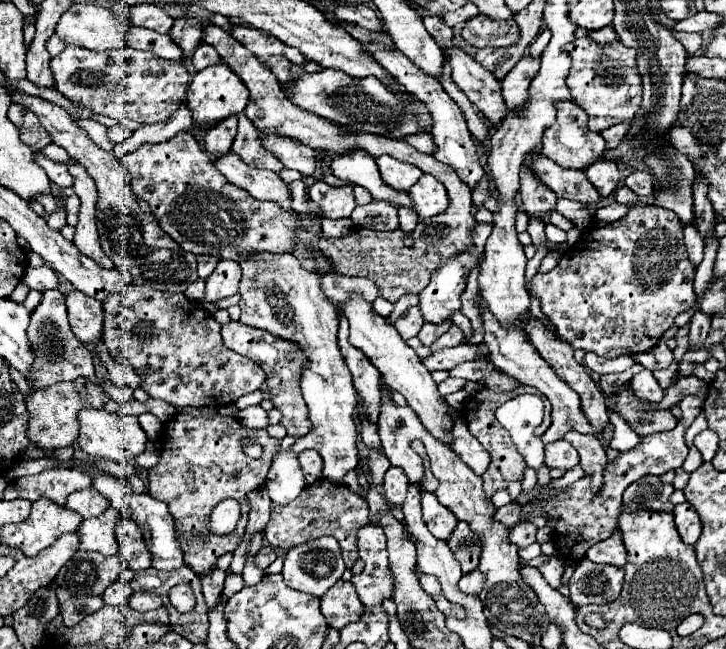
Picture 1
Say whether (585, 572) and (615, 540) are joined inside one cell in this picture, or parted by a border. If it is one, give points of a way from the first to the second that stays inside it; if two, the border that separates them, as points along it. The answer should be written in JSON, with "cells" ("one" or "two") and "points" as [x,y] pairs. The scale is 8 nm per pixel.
{"cells":"two","points":[[586,557],[589,560],[591,560],[591,562],[624,568]]}

